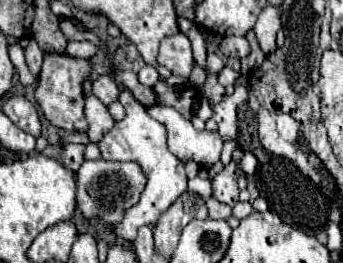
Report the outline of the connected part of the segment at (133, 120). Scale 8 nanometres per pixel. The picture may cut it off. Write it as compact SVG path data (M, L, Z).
M130 90L120 92L120 104L126 108L126 118L116 122L114 128L108 134L104 134L104 138L98 142L98 148L104 160L134 160L142 166L144 174L148 176L148 184L140 196L140 202L126 210L122 224L114 228L116 236L124 240L134 240L136 230L140 226L156 226L160 214L166 212L166 208L170 208L176 202L176 198L182 196L182 192L186 192L186 174L184 164L166 146L166 128L146 114L146 108L140 102L136 102Z

